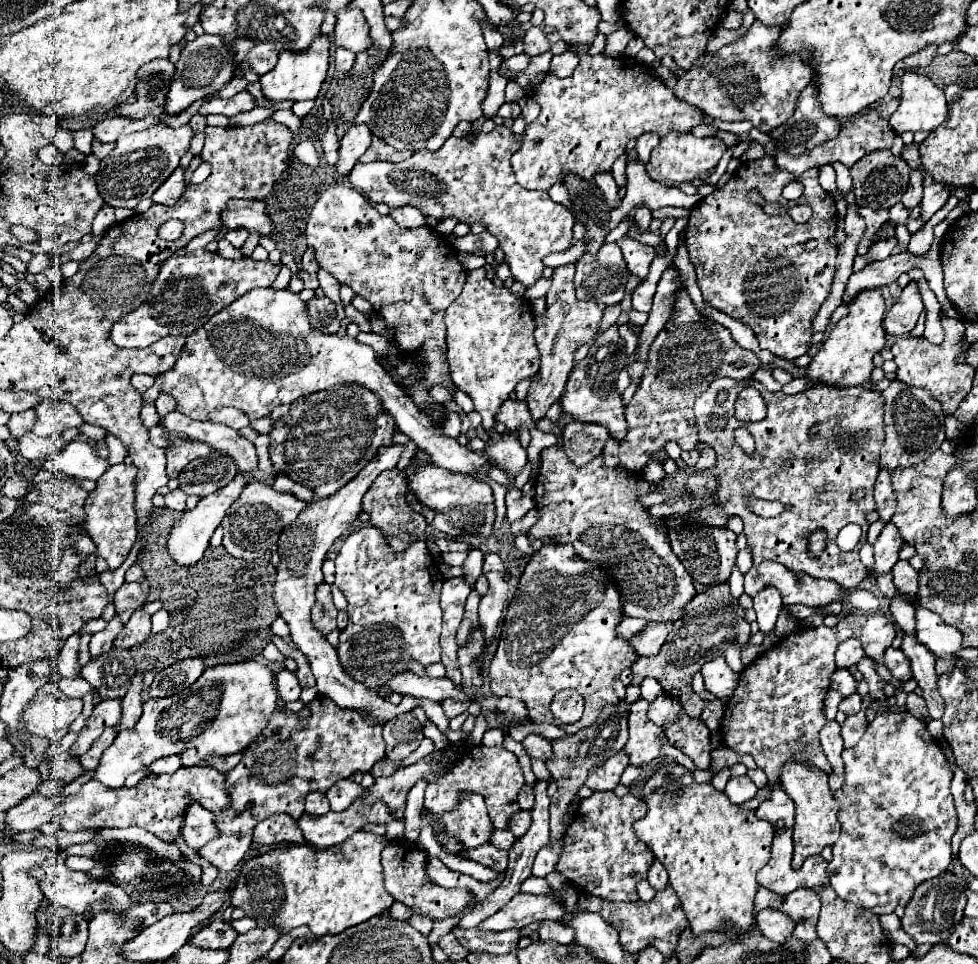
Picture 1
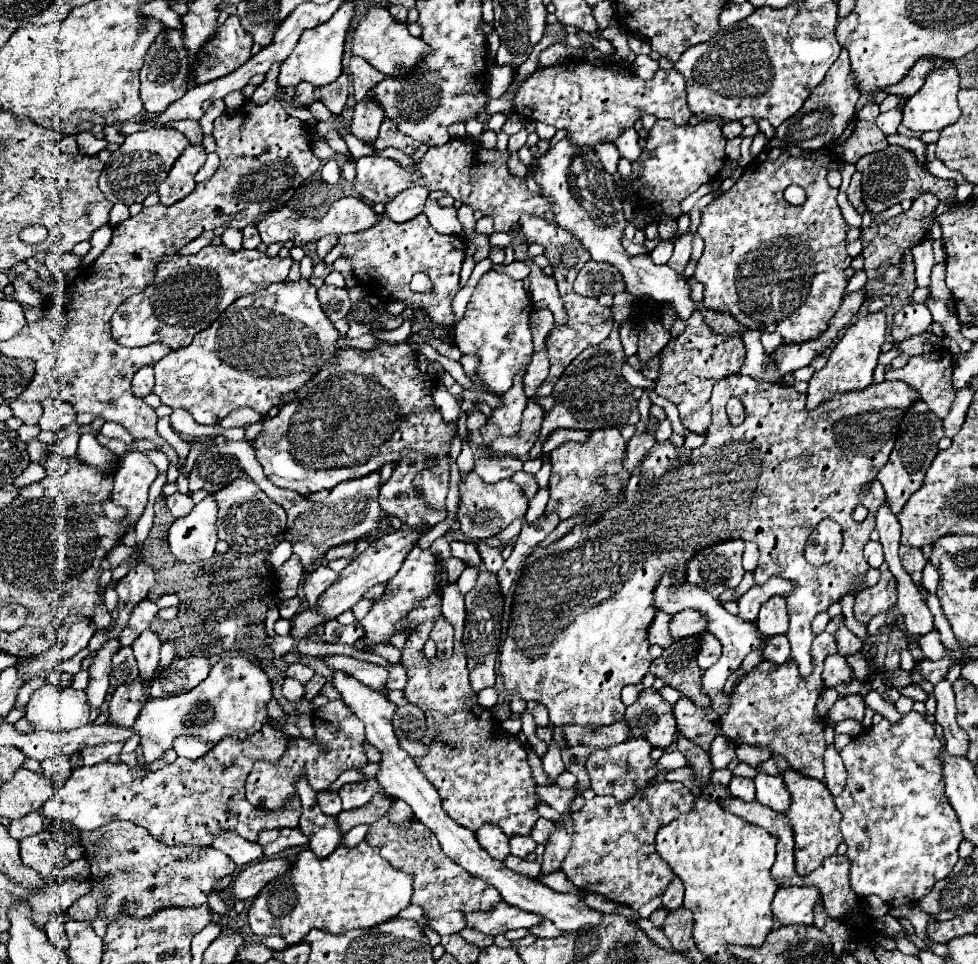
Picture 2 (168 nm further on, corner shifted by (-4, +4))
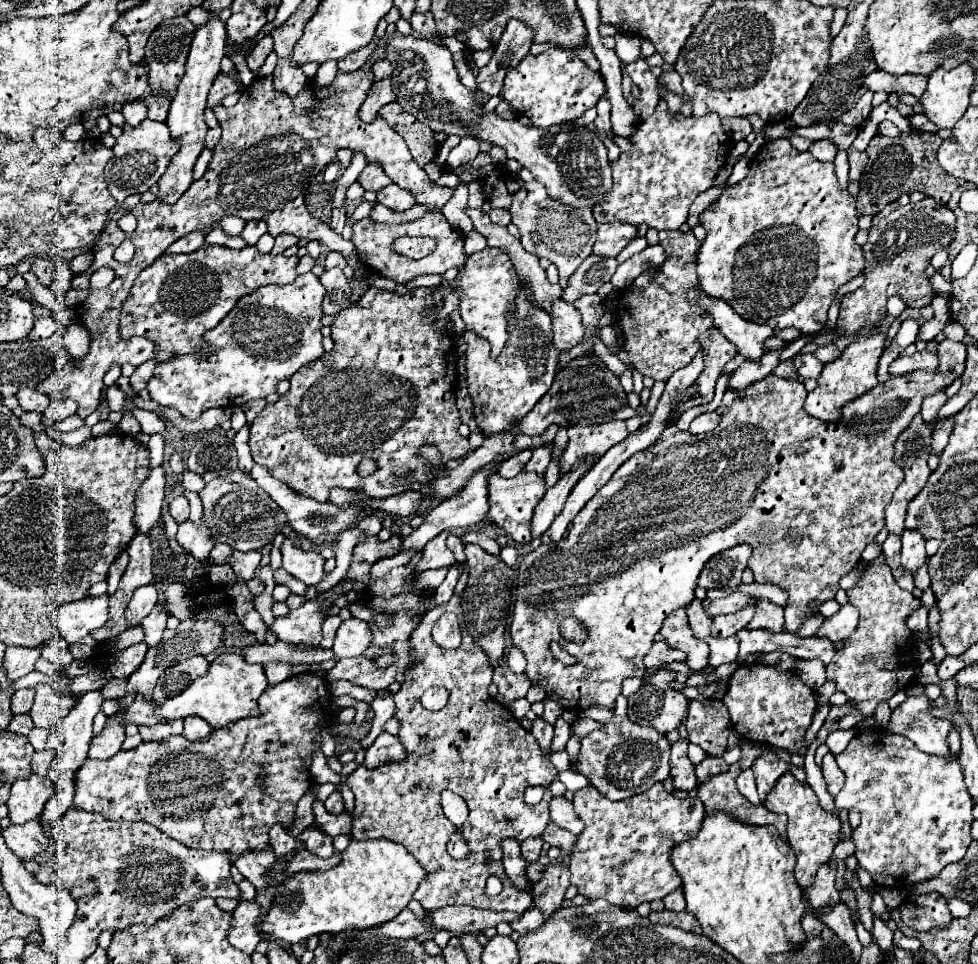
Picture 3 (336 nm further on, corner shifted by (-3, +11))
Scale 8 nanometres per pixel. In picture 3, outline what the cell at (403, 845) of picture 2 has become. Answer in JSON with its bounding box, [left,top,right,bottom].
[347,594,557,914]

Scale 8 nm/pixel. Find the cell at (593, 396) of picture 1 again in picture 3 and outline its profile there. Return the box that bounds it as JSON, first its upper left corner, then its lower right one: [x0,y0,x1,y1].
[519,356,637,436]

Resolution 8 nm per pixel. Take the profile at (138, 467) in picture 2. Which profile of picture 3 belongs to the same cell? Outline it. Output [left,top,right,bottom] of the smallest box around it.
[149,434,163,468]

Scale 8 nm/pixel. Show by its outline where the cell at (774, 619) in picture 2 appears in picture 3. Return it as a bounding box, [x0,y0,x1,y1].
[747,600,783,632]

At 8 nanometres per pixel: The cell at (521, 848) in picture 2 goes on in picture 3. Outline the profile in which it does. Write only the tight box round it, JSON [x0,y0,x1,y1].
[521,838,543,862]

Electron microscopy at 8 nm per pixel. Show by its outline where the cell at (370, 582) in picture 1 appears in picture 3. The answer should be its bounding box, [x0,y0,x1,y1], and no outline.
[435,614,461,650]

